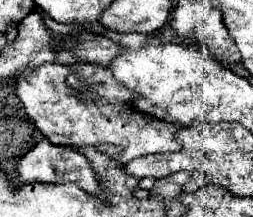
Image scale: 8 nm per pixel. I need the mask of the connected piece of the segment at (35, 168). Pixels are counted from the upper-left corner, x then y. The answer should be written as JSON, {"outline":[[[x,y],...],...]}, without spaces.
{"outline":[[[42,139],[26,157],[22,157],[18,161],[16,169],[18,169],[18,183],[36,183],[36,181],[40,181],[40,183],[66,183],[66,181],[74,181],[84,191],[96,195],[98,199],[106,199],[106,191],[102,189],[100,181],[96,179],[96,173],[90,167],[88,159],[72,147],[52,145],[48,139]]]}

